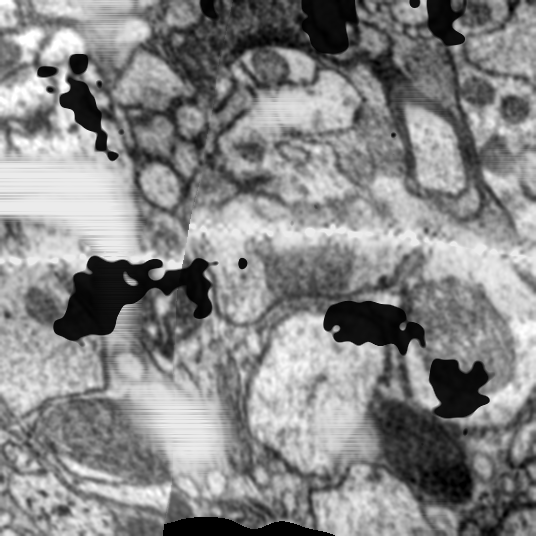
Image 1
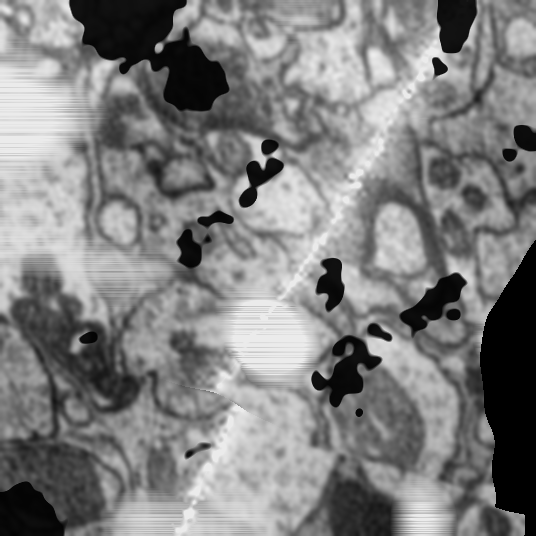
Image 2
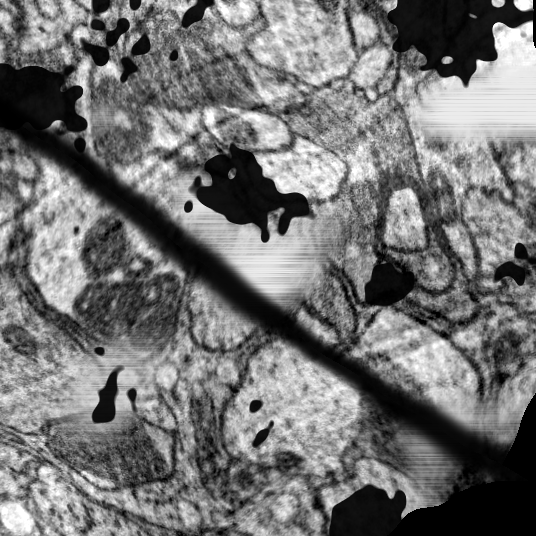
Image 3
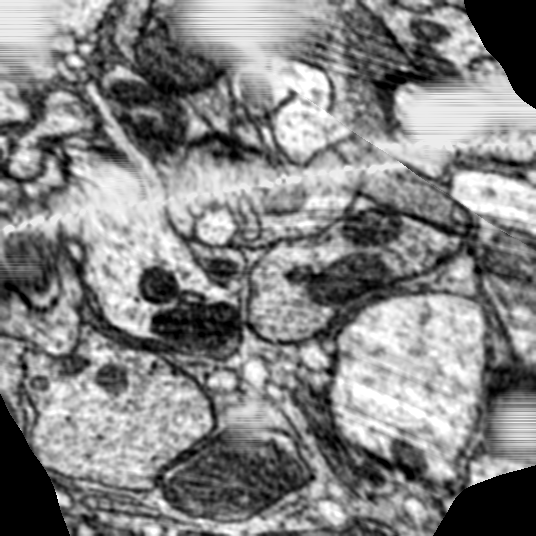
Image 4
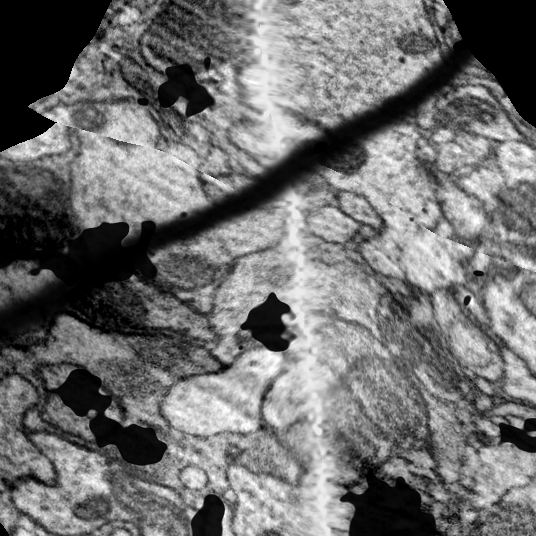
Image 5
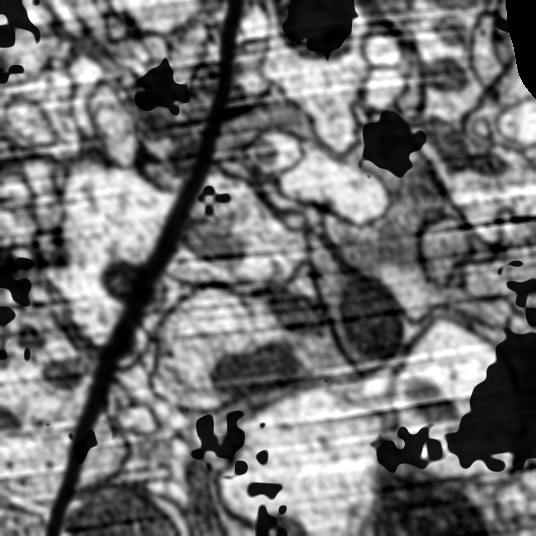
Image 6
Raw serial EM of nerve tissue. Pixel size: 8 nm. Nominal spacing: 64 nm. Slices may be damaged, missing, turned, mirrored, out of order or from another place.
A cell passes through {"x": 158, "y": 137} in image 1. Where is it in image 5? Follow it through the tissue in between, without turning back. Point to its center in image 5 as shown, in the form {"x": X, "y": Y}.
{"x": 270, "y": 287}

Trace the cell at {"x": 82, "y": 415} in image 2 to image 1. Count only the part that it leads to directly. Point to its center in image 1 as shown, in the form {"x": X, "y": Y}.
{"x": 132, "y": 366}

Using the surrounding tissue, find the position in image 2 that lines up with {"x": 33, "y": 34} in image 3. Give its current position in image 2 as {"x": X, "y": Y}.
{"x": 54, "y": 29}

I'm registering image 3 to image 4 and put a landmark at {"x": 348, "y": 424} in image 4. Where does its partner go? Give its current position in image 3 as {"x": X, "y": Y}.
{"x": 234, "y": 438}

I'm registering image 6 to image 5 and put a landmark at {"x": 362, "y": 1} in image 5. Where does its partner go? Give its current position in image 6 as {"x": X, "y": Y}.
{"x": 23, "y": 480}

